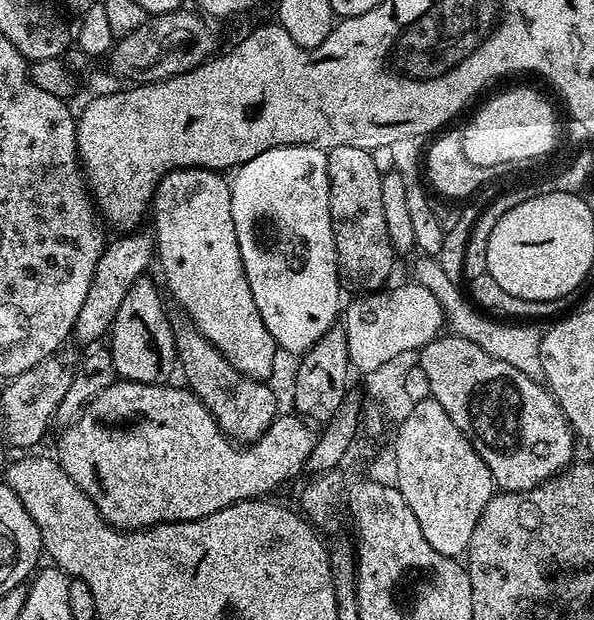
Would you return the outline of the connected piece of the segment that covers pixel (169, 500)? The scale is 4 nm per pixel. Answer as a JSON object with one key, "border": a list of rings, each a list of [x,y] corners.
{"border":[[[116,380],[60,432],[63,434],[59,437],[57,452],[59,466],[95,504],[108,525],[116,529],[134,531],[149,525],[166,525],[169,521],[199,521],[239,501],[266,496],[299,469],[301,471],[314,451],[316,430],[298,415],[292,416],[292,421],[276,419],[254,442],[234,445],[220,433],[215,416],[199,397],[186,387],[174,389],[173,386],[171,383],[146,385]]]}

